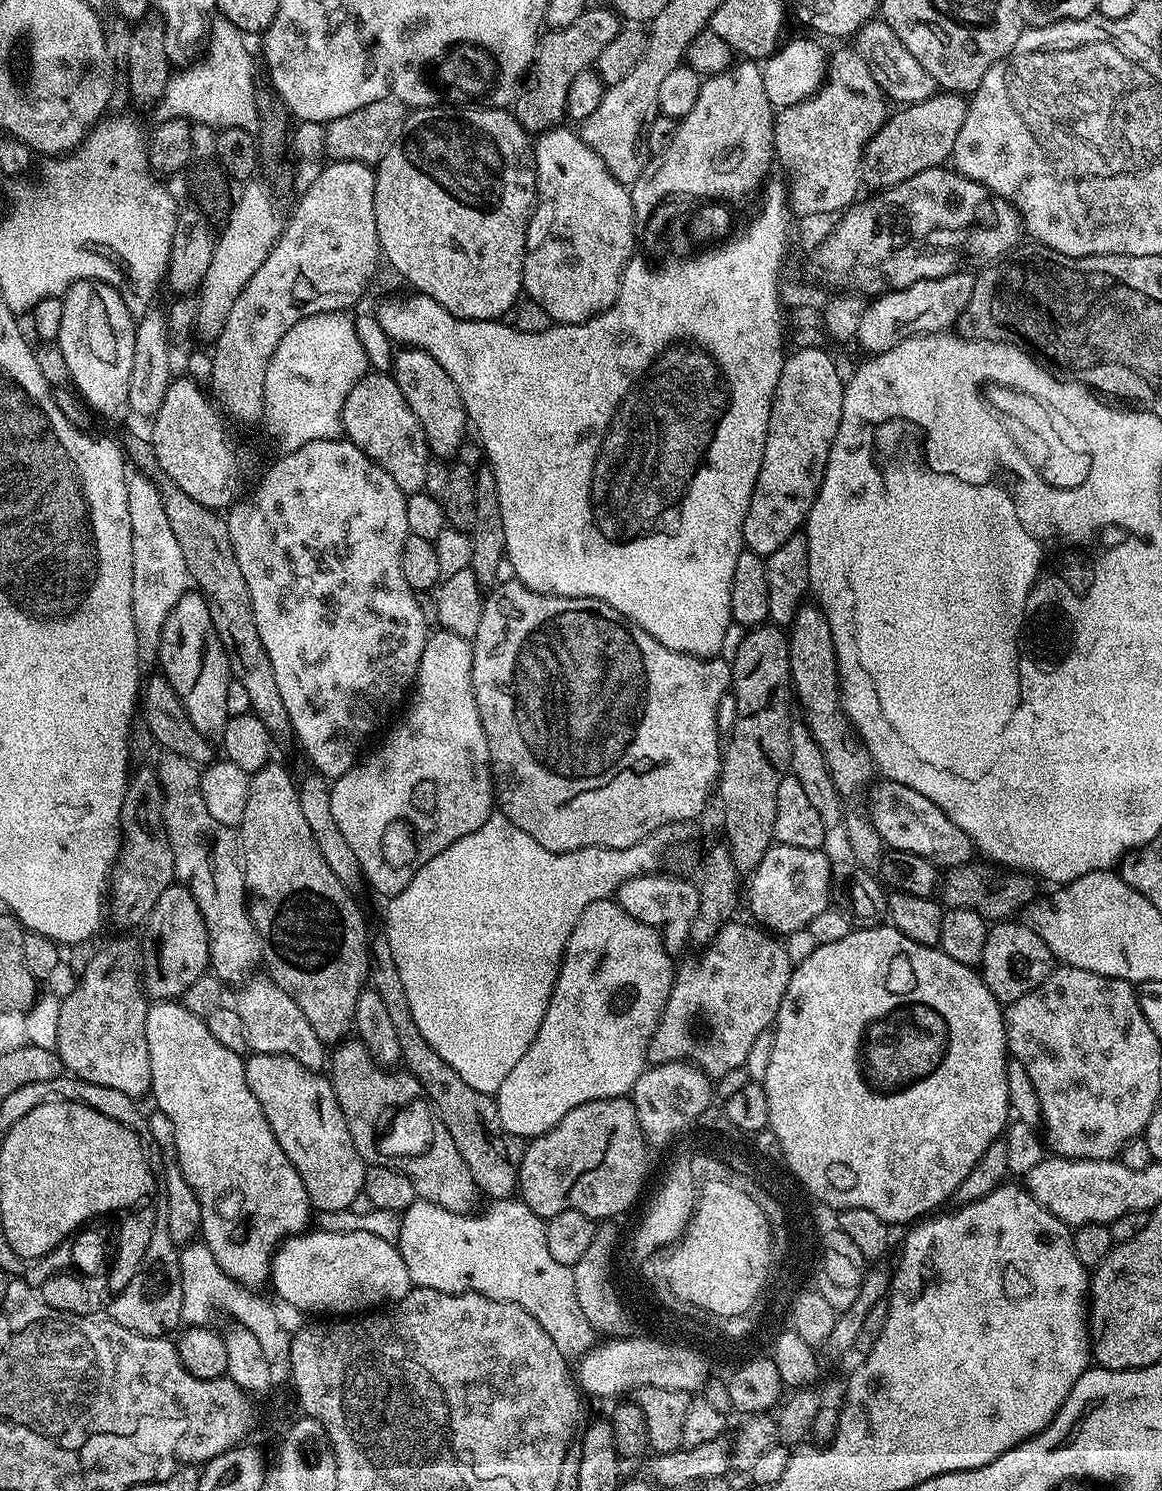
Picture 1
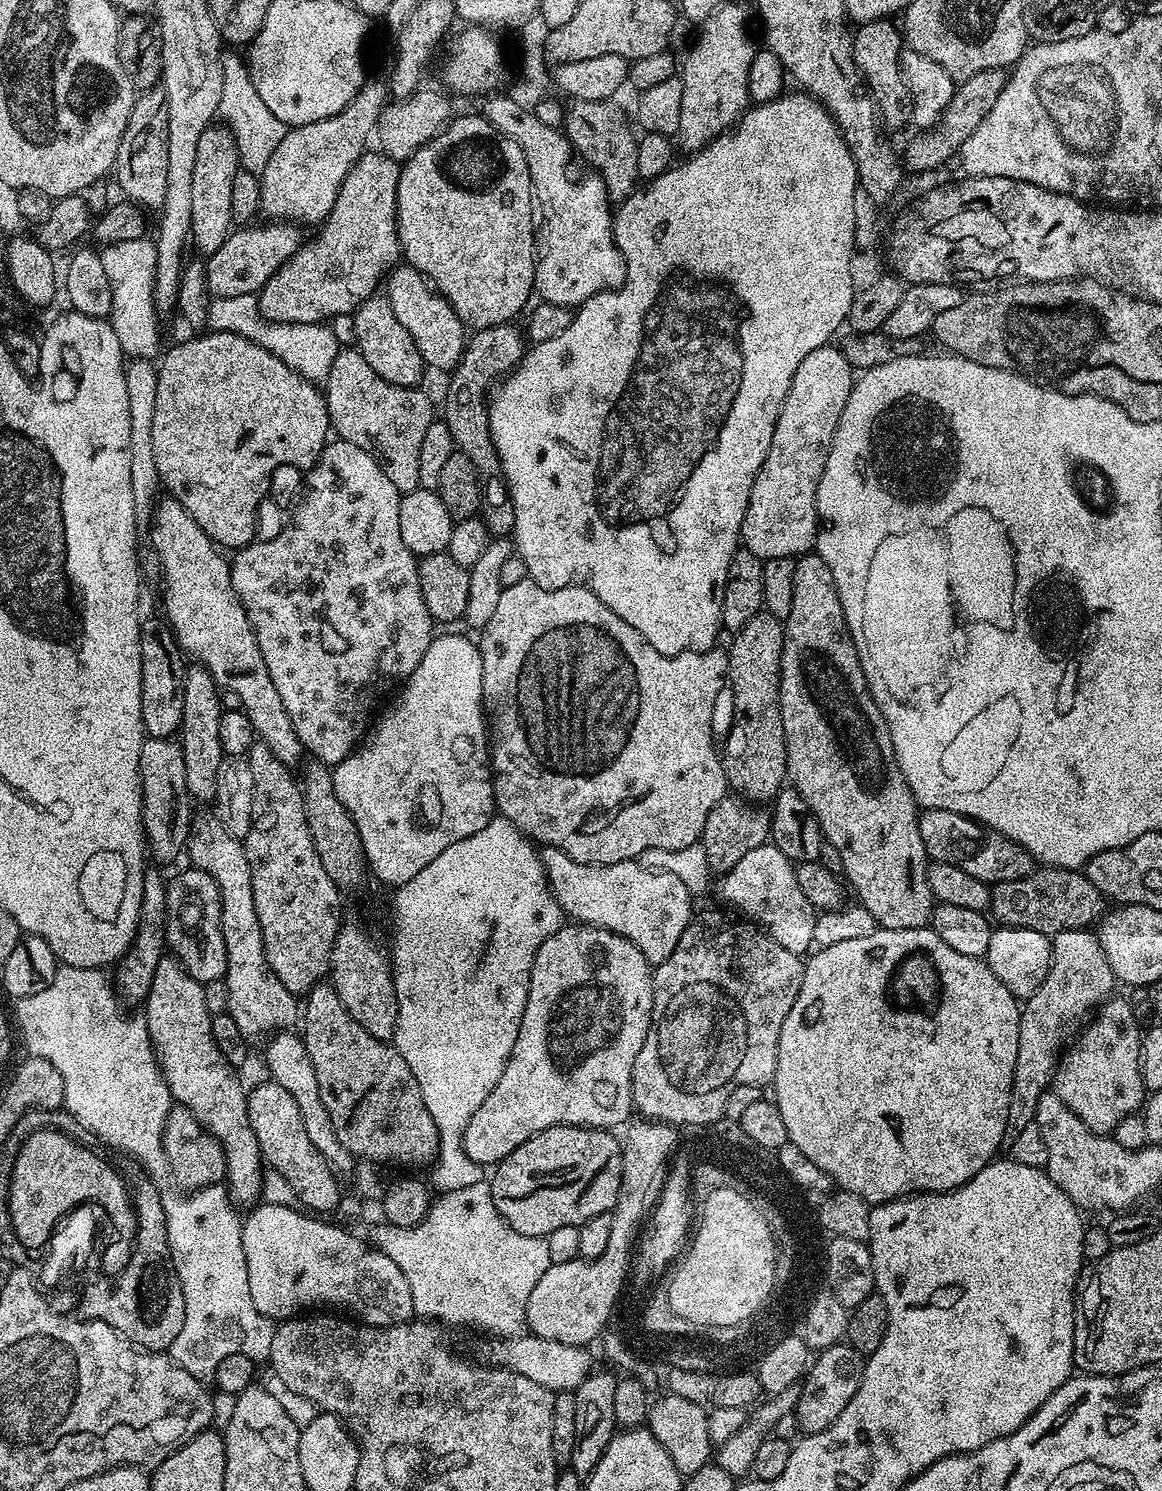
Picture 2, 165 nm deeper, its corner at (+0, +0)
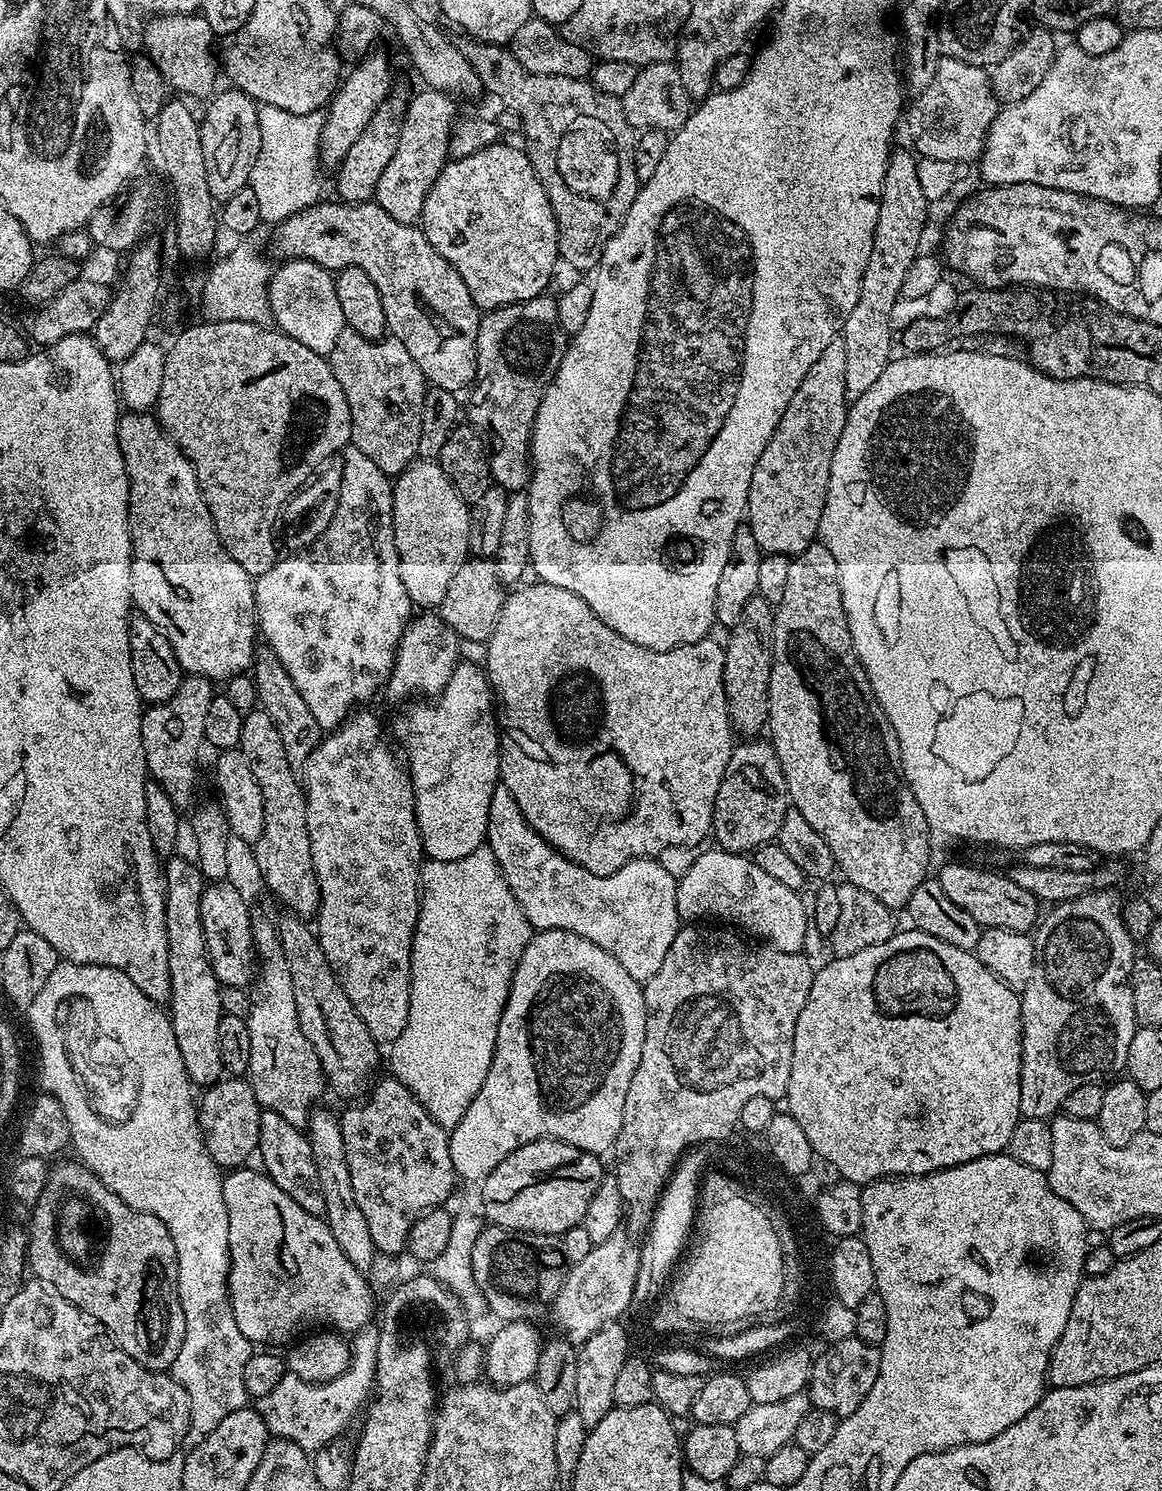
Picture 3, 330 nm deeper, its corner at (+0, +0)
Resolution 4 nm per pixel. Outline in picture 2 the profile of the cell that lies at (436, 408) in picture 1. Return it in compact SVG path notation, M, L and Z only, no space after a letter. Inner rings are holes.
M373 294L357 306L354 313L355 347L370 362L374 374L386 378L386 382L400 384L403 388L415 388L421 382L426 365L414 338L406 331L406 326L398 322L394 310L390 307L387 295Z

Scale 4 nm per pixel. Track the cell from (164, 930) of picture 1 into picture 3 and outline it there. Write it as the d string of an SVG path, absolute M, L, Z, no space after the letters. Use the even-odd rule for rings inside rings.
M232 882L209 883L200 895L200 921L212 973L223 987L244 988L249 983L248 952L250 956L252 921L243 894Z

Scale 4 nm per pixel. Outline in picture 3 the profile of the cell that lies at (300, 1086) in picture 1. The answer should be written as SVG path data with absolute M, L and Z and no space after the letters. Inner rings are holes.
M269 1110L260 1113L260 1142L259 1145L265 1158L264 1172L277 1184L281 1190L302 1210L311 1216L323 1217L326 1210L326 1198L322 1190L322 1182L318 1178L318 1166L314 1162L312 1147L307 1135L301 1129L294 1127L277 1112Z

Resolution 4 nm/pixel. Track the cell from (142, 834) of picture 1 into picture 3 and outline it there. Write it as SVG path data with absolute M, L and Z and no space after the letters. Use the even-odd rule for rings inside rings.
M185 675L176 695L162 704L151 705L142 715L142 750L146 754L149 777L160 781L162 790L170 794L170 802L181 810L191 809L196 796L196 759L200 747L206 744L206 710L210 710L212 688L213 681L205 676Z

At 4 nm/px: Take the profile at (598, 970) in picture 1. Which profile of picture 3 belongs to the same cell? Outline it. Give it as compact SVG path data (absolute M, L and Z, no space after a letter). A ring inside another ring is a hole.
M545 928L537 931L526 946L522 958L516 961L512 985L508 991L508 1001L498 1026L494 1058L486 1076L486 1082L482 1084L482 1090L478 1090L474 1102L470 1102L462 1122L458 1122L458 1126L451 1129L448 1138L450 1158L454 1162L457 1177L461 1181L483 1182L492 1173L494 1166L498 1166L498 1162L502 1162L502 1158L506 1158L514 1150L518 1150L530 1142L545 1138L561 1140L587 1152L597 1154L604 1154L607 1148L611 1149L622 1130L622 1118L626 1110L626 1094L630 1094L630 1082L634 1078L634 1070L638 1070L638 1062L642 1058L642 1042L645 1038L646 1006L644 1005L644 990L641 981L630 978L630 974L626 974L626 970L622 967L622 962L618 962L618 958L606 954L606 950L602 950L602 946L598 946L573 932L557 928Z

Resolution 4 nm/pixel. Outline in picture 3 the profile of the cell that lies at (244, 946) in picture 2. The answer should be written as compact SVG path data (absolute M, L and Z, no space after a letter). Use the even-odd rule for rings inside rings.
M253 915L251 947L260 955L260 977L250 988L250 1003L246 1019L250 1030L250 1066L246 1079L252 1085L256 1100L261 1109L282 1114L288 1122L298 1129L303 1129L308 1123L316 1099L326 1092L324 1071L318 1062L318 1054L314 1054L314 1046L306 1038L302 1026L298 1022L298 1006L294 1006L294 982L290 982L290 970L286 966L284 951L280 945L277 929L268 920Z

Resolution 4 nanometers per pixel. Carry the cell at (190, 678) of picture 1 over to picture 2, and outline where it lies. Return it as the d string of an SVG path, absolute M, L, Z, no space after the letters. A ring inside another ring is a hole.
M192 666L184 674L184 705L182 722L178 733L178 743L182 749L182 758L186 762L186 786L193 801L215 801L218 766L222 766L225 754L222 750L222 738L218 726L222 722L225 705L220 705L222 689L203 666Z

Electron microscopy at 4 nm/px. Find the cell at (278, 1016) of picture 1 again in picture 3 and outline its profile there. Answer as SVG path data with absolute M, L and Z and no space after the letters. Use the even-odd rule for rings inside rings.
M319 1108L309 1115L306 1135L312 1147L314 1162L318 1166L318 1178L322 1182L326 1198L323 1219L328 1221L328 1228L342 1246L346 1256L350 1258L350 1262L354 1262L356 1268L368 1270L372 1264L372 1256L377 1255L377 1250L372 1245L370 1226L366 1226L366 1217L358 1208L358 1198L354 1198L354 1186L350 1180L350 1166L346 1164L346 1142L340 1129L340 1121L335 1111L332 1113Z

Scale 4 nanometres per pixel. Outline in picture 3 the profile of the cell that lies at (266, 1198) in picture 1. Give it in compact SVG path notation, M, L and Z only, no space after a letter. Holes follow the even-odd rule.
M176 859L167 861L164 893L170 982L170 998L166 1008L170 1013L174 1038L178 1038L178 1050L182 1050L182 1062L186 1066L189 1080L196 1086L211 1086L225 1075L225 1070L222 1066L222 1054L218 1050L222 985L212 973L200 921L200 895L204 893L206 881L191 859Z

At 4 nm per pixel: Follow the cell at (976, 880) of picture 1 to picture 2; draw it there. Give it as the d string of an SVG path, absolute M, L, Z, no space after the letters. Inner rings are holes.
M1037 867L1026 878L998 882L990 888L990 912L1009 928L1038 930L1050 938L1069 928L1087 929L1105 915L1106 898L1084 876L1083 871L1070 868Z

